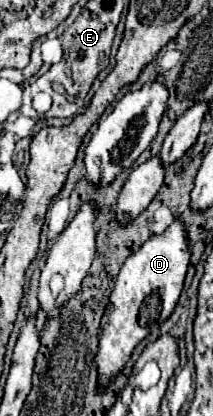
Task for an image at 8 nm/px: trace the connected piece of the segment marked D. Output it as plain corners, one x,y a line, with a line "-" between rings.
173,222
163,234
151,236
137,252
133,252
125,264
121,266
121,272
115,280
115,288
111,292
109,304
101,316
99,326
99,352
95,356
97,366
97,386
101,390
107,390
109,384
117,378
117,374
125,368
125,364
131,358
133,348
149,334
147,326
139,326
137,316
143,300
157,292
161,298
161,322
167,320
179,300
185,272
189,266
189,248
187,248
187,234
185,226
181,222

